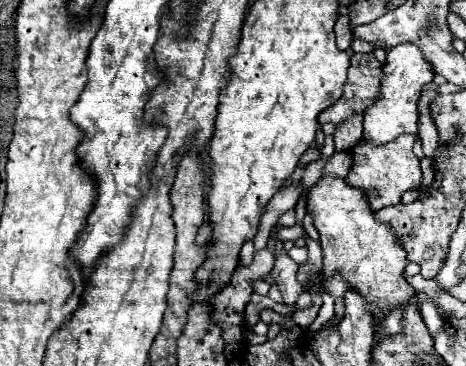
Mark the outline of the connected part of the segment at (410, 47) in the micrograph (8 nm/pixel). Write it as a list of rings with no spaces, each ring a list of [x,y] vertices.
[[[412,42],[398,44],[388,50],[386,66],[384,66],[384,82],[380,86],[380,100],[374,102],[364,114],[364,136],[376,144],[386,144],[404,132],[416,132],[418,122],[418,98],[422,88],[434,80],[434,68],[426,60],[424,52]]]

